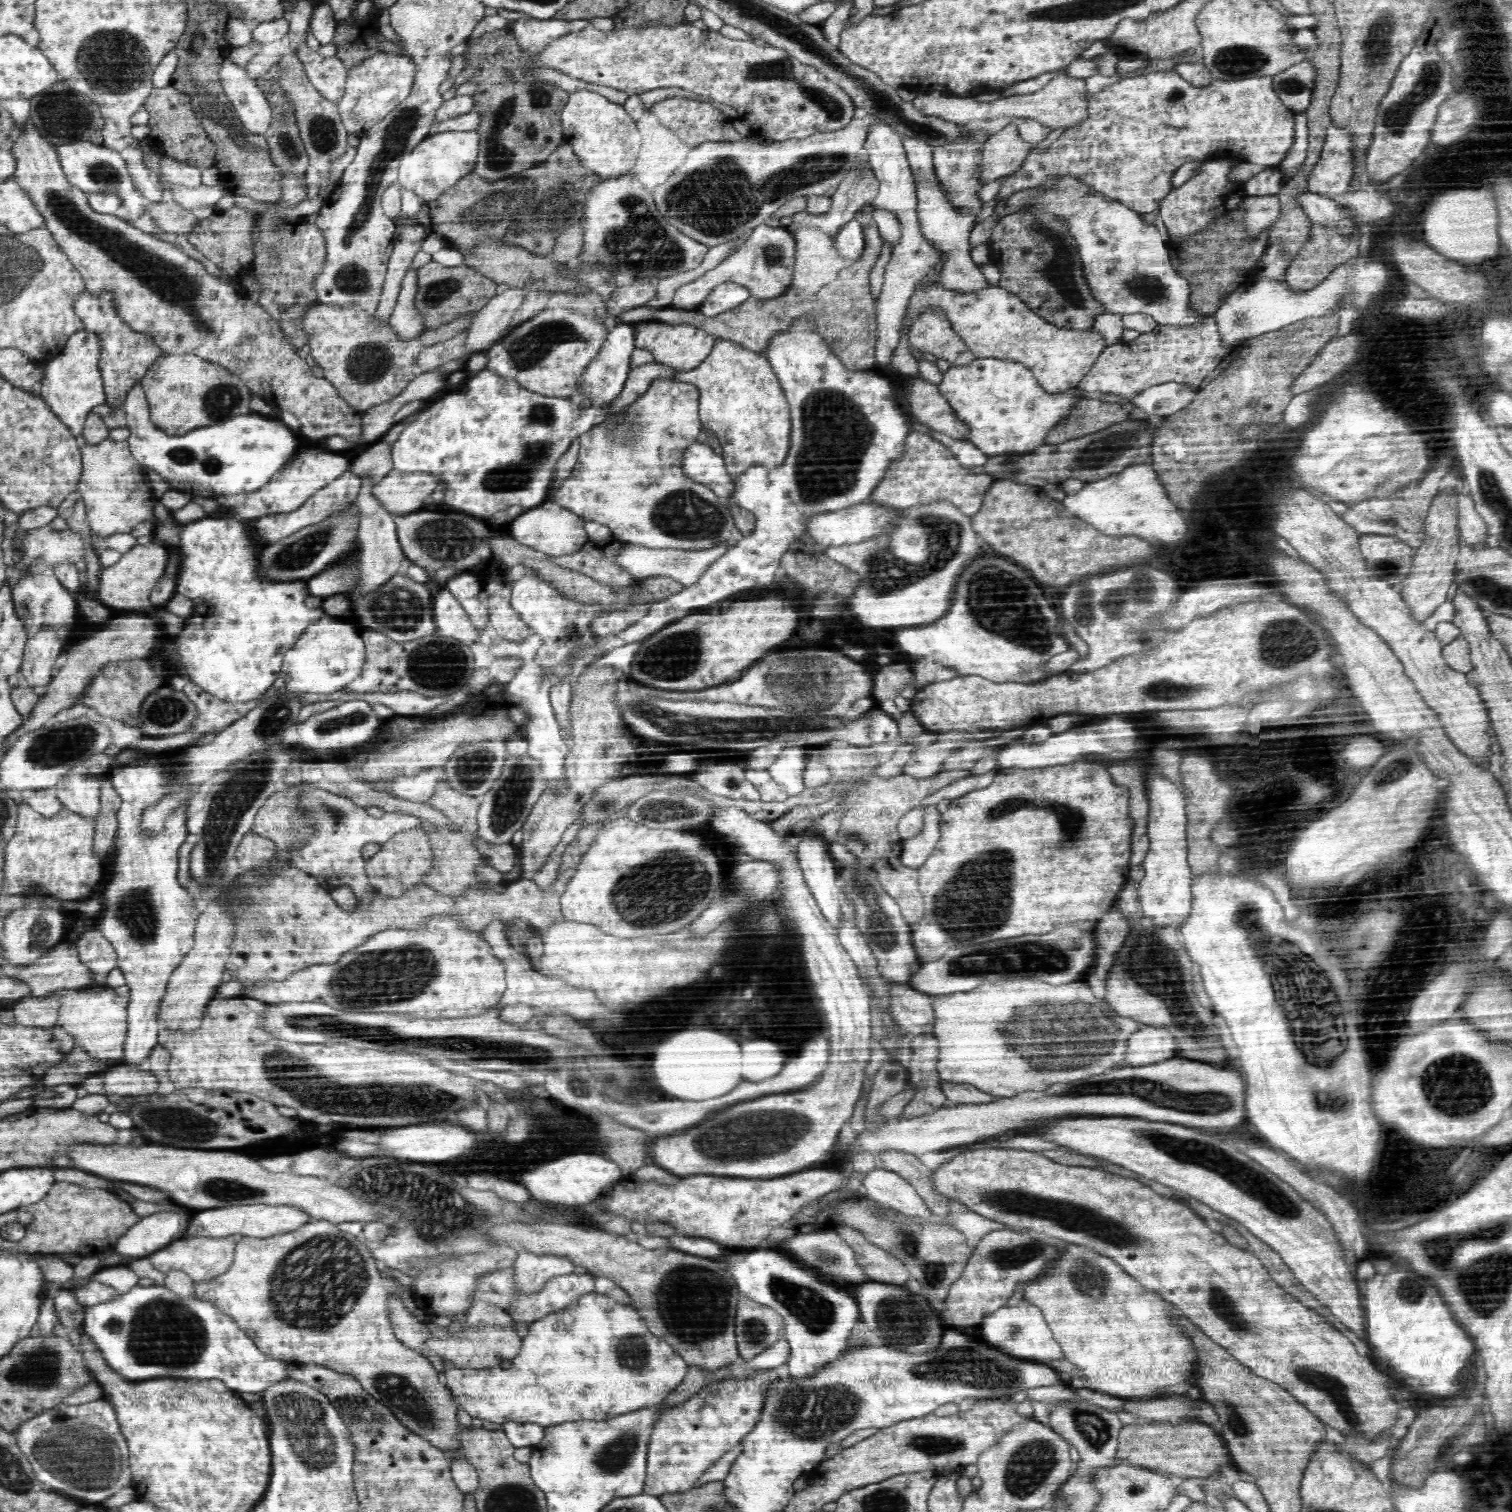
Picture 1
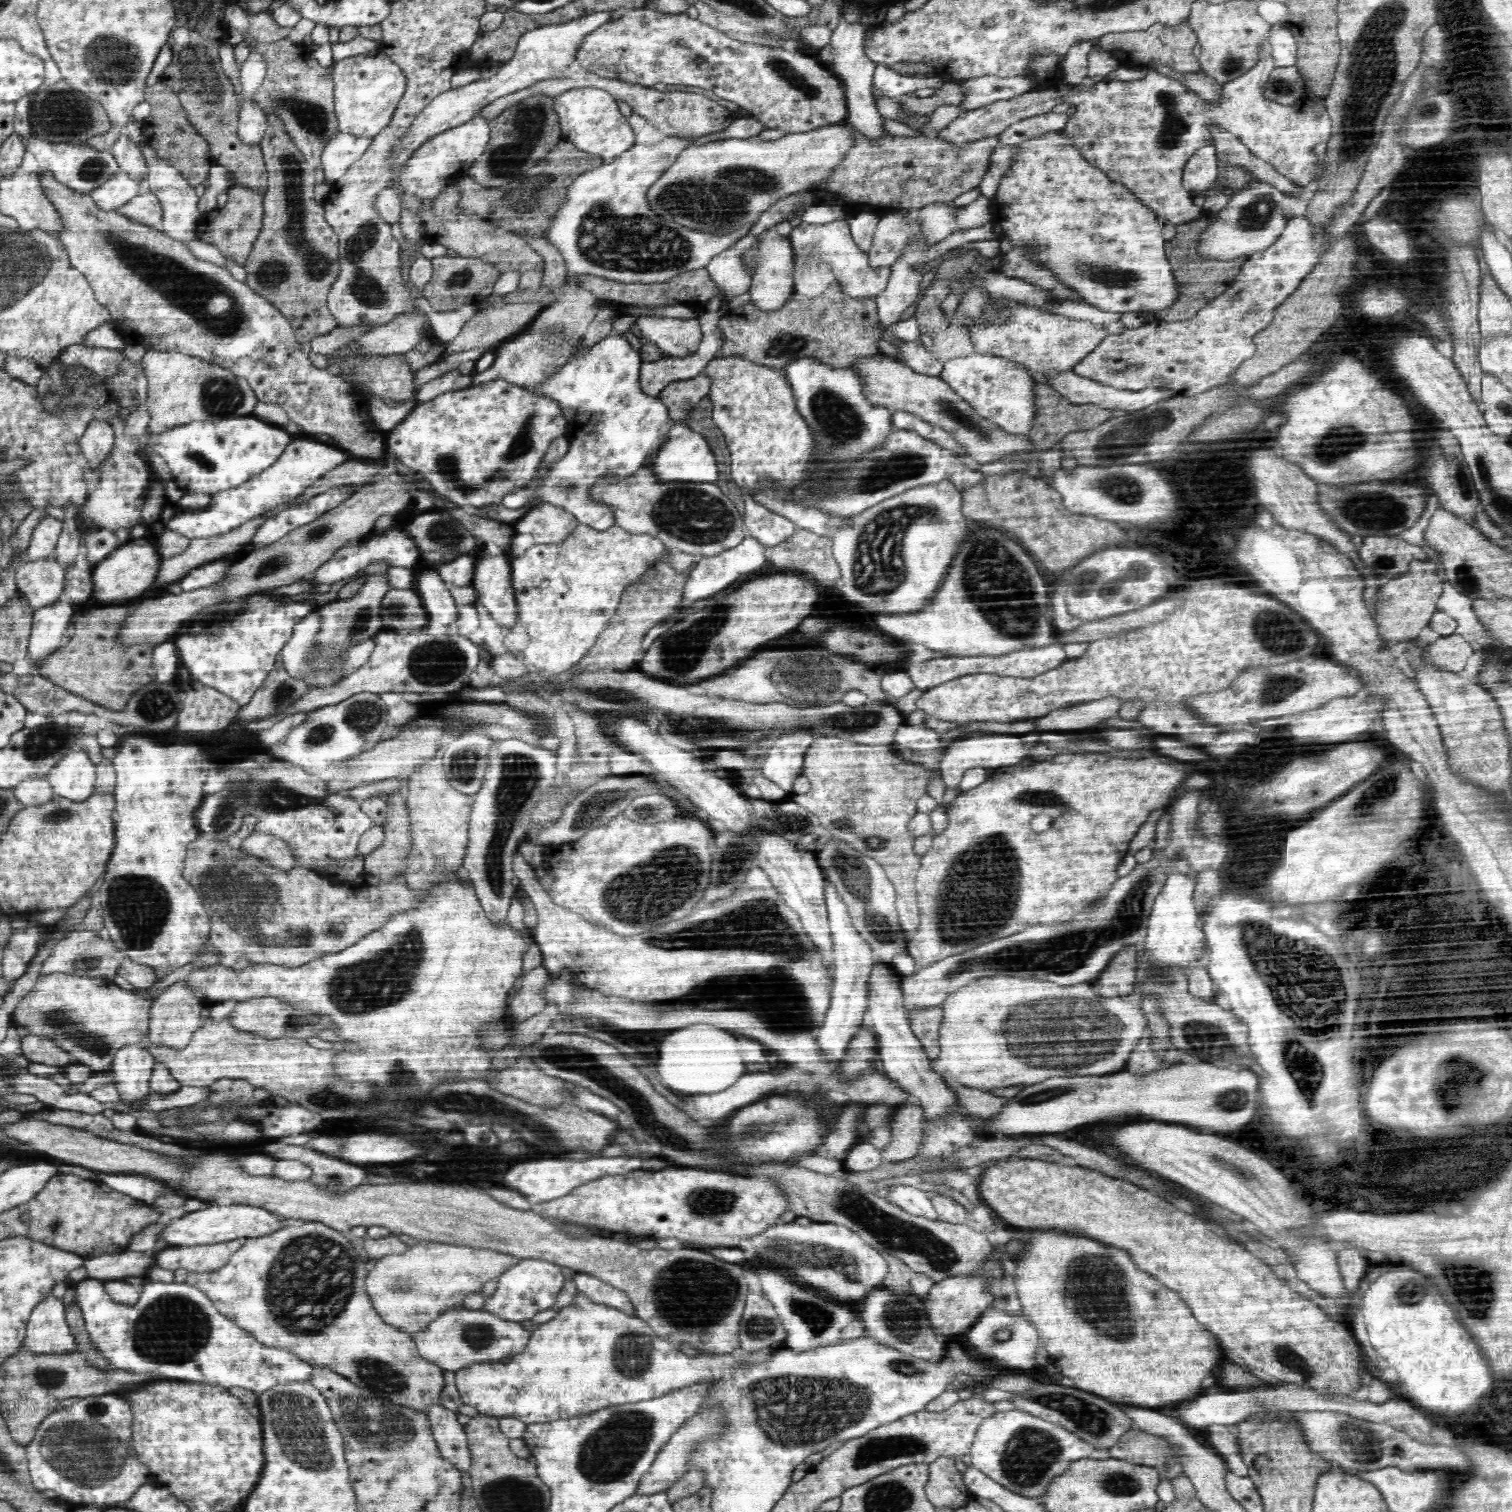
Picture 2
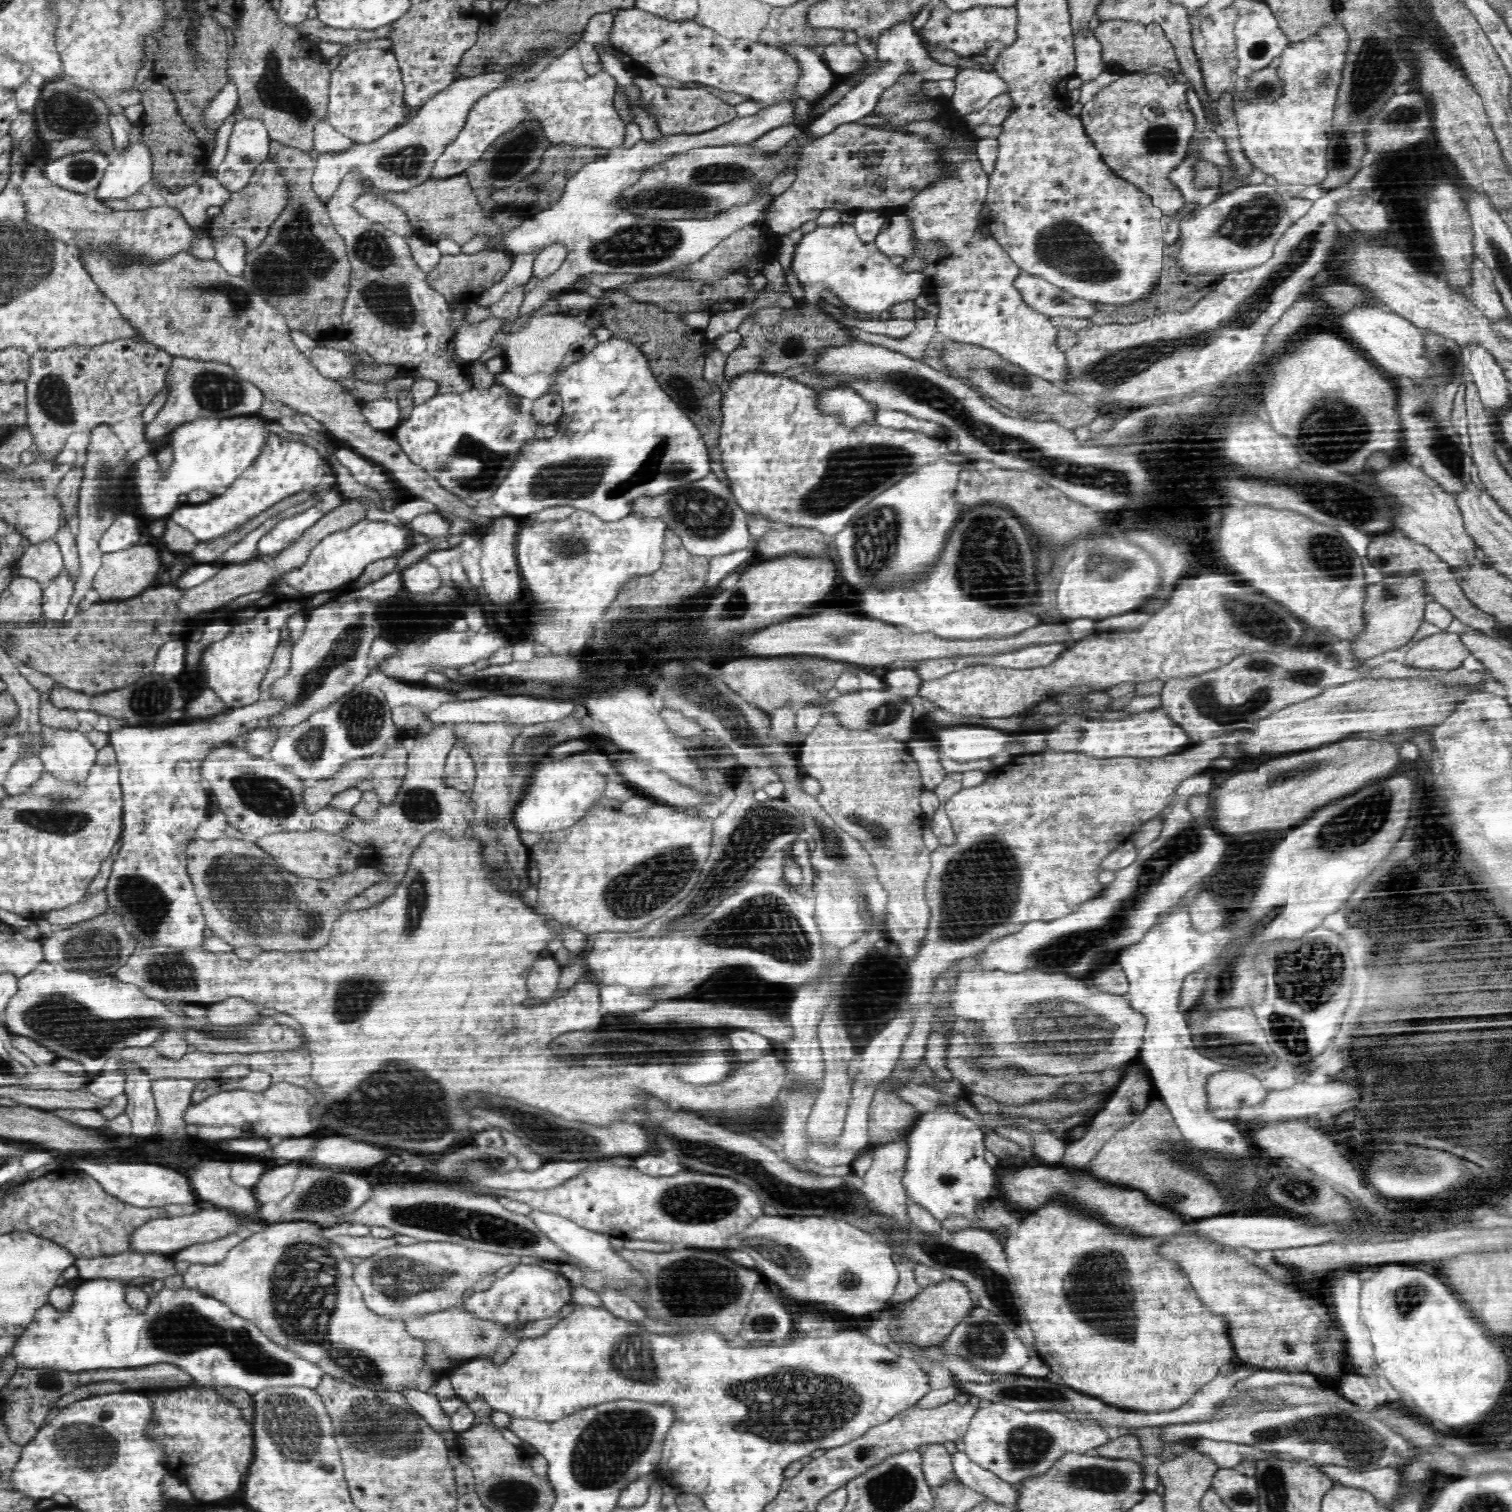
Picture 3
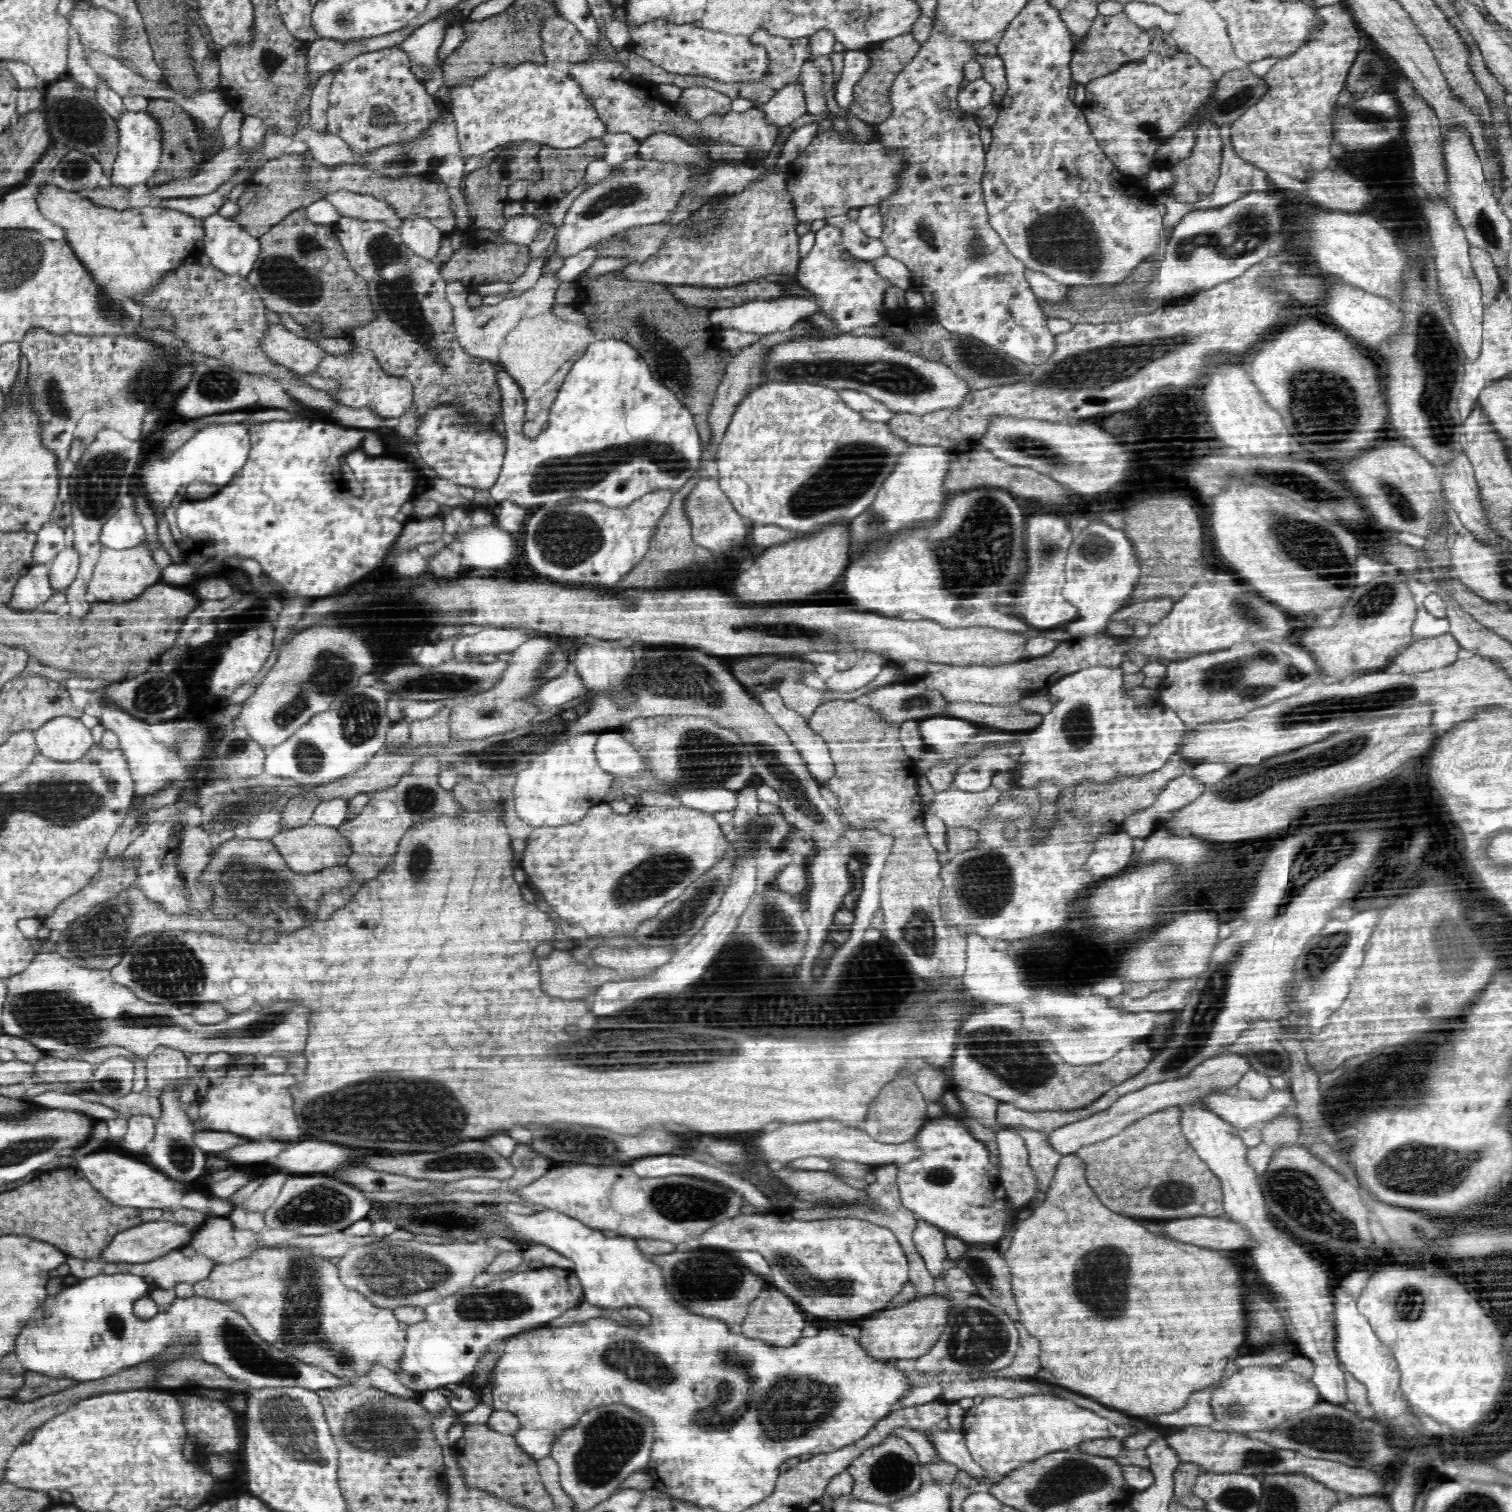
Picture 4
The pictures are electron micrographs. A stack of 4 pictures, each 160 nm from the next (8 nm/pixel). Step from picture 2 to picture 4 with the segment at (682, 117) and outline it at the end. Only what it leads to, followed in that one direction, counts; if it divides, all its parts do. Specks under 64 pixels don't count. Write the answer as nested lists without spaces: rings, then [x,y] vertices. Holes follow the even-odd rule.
[[[692,87],[682,89],[678,101],[686,105],[686,111],[692,119],[702,119],[710,111],[725,113],[731,110],[730,103],[732,99],[725,94],[706,87]]]

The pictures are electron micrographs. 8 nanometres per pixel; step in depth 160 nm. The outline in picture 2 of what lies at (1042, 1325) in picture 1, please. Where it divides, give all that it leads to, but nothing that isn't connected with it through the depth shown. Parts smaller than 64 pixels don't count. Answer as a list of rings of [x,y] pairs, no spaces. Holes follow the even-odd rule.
[[[994,1307],[986,1308],[982,1311],[980,1318],[963,1332],[968,1332],[968,1334],[964,1336],[960,1334],[958,1336],[960,1342],[957,1344],[961,1344],[963,1348],[974,1348],[976,1352],[972,1352],[973,1354],[990,1358],[998,1366],[1032,1368],[1036,1364],[1035,1356],[1040,1338],[1036,1338],[1036,1330],[1032,1330],[1032,1324],[1028,1322],[1023,1312],[1019,1315],[1010,1315]]]

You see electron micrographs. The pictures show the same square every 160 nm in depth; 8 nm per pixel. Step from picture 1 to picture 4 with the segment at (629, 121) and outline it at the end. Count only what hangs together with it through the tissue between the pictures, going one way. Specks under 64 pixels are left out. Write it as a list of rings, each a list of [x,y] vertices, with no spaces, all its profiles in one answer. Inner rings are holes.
[[[522,62],[515,65],[497,65],[490,67],[481,75],[476,75],[467,83],[456,83],[448,86],[450,109],[457,124],[460,154],[443,157],[436,163],[433,172],[449,187],[449,194],[456,204],[464,202],[463,180],[466,178],[466,158],[480,156],[498,147],[512,144],[532,143],[547,145],[554,149],[575,148],[588,140],[602,139],[610,132],[605,129],[600,117],[593,110],[592,104],[581,94],[580,85],[572,76],[560,72],[547,63]]]

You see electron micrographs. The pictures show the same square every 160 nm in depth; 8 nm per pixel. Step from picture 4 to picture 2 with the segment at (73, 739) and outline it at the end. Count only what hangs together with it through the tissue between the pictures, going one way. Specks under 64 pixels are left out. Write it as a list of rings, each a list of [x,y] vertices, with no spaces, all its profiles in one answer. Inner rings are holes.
[[[78,748],[54,764],[47,778],[55,795],[84,800],[96,789],[96,765]]]

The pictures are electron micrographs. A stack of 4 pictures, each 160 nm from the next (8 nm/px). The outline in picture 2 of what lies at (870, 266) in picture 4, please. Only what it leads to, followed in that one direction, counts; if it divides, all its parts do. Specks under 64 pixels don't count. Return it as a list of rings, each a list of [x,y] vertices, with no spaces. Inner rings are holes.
[[[847,219],[834,220],[828,224],[808,225],[802,221],[792,229],[789,235],[795,256],[805,258],[805,264],[830,264],[836,281],[840,283],[842,290],[851,297],[877,297],[885,288],[890,277],[890,267],[872,269],[868,265],[867,253],[857,248],[852,238]],[[808,245],[814,245],[814,252],[805,256],[803,252]]]

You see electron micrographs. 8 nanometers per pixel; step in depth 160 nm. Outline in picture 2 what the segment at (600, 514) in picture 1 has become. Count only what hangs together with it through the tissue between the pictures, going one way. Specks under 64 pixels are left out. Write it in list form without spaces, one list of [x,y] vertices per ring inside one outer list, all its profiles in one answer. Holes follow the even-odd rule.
[[[700,373],[698,376],[668,384],[659,392],[658,397],[670,408],[670,417],[674,421],[688,425],[686,415],[694,406],[698,406],[697,402],[704,398],[710,389],[710,375]],[[646,461],[646,464],[643,464],[638,472],[633,472],[630,476],[621,479],[612,473],[602,475],[591,486],[589,497],[600,504],[614,506],[615,524],[622,526],[624,530],[628,530],[632,534],[658,535],[668,550],[682,551],[699,558],[716,556],[728,548],[734,548],[748,535],[747,532],[744,533],[743,517],[740,516],[735,503],[724,496],[723,491],[716,483],[658,480],[650,466],[650,461]]]

